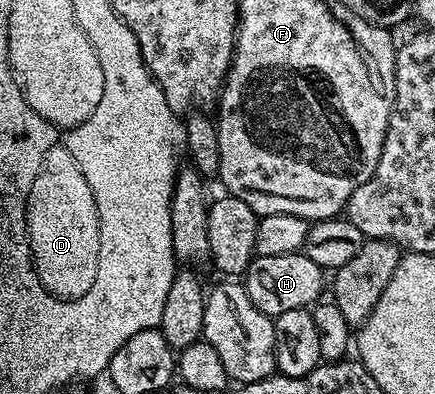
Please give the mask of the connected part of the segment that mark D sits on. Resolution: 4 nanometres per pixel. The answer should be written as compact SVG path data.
M56 145L45 155L40 175L29 192L25 222L30 256L50 296L77 300L94 286L101 254L101 220L94 192L72 148Z

